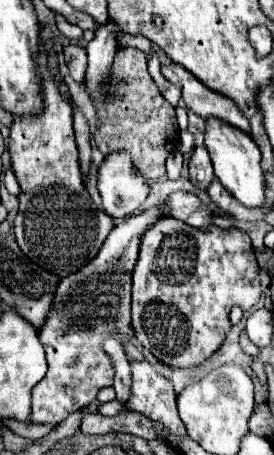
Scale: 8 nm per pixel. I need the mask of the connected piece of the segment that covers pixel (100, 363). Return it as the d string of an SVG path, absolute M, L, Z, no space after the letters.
M157 205L137 217L131 217L123 223L119 223L109 237L105 239L101 251L97 257L79 269L77 273L61 279L59 289L55 291L55 305L51 311L51 317L47 319L47 325L39 331L41 345L47 353L47 375L33 387L33 423L59 423L67 415L79 411L87 403L91 403L97 397L97 391L103 387L113 385L113 365L111 359L105 355L101 341L109 335L117 337L119 341L121 335L129 335L129 323L131 323L131 273L137 261L137 249L139 249L139 237L143 235L143 229L151 225L151 221L169 215L165 205Z

